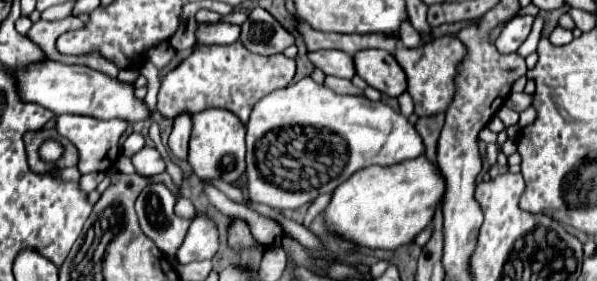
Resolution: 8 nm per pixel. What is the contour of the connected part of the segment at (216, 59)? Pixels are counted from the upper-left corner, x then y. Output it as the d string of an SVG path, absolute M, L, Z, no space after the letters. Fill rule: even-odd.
M240 41L224 47L196 47L184 63L180 63L164 77L158 93L158 111L164 119L174 121L180 113L198 113L204 109L220 107L238 115L242 123L248 123L256 101L274 89L286 87L294 79L294 73L294 59L288 59L282 53L270 57L256 55L244 49Z

